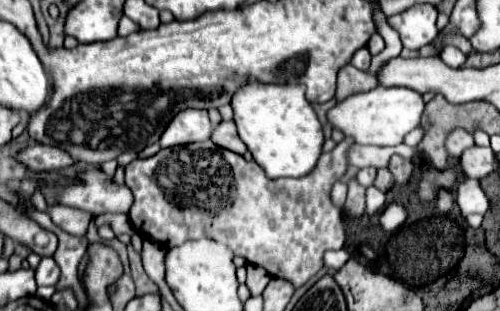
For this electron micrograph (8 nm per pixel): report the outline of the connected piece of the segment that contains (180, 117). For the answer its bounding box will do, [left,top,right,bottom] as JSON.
[161,108,213,148]

